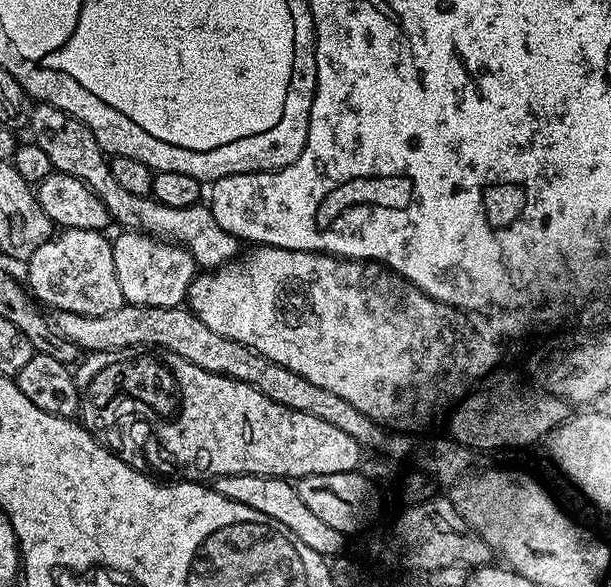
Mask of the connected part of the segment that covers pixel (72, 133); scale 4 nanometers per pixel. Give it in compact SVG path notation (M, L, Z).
M43 102L35 105L36 109L27 117L28 128L32 131L31 143L42 146L44 153L50 157L53 169L62 174L70 174L85 184L92 193L106 206L109 217L116 220L124 230L144 232L158 240L166 240L187 248L201 269L211 270L227 264L241 251L241 241L222 230L218 222L214 222L214 214L203 203L185 208L171 208L157 204L147 196L129 194L122 190L118 182L112 180L108 169L109 157L98 146L94 134L80 120L67 116L58 106Z

